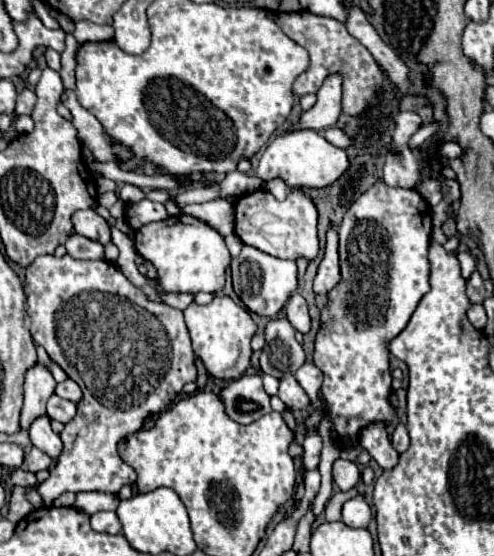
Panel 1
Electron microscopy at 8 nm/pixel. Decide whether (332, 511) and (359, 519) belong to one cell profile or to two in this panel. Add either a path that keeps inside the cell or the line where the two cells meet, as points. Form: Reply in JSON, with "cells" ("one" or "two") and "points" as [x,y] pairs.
{"cells":"two","points":[[342,520],[343,505],[347,501],[350,501],[352,498],[358,496],[358,494]]}

